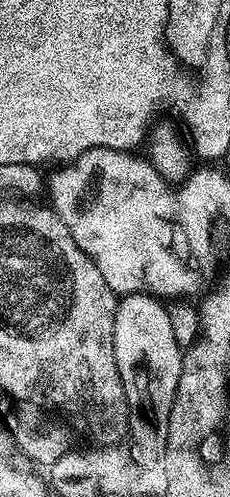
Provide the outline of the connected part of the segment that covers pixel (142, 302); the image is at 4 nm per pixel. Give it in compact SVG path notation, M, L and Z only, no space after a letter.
M147 293L122 296L117 303L113 342L119 369L133 377L133 385L173 385L179 391L185 363L183 346L175 339L168 308L158 298Z

